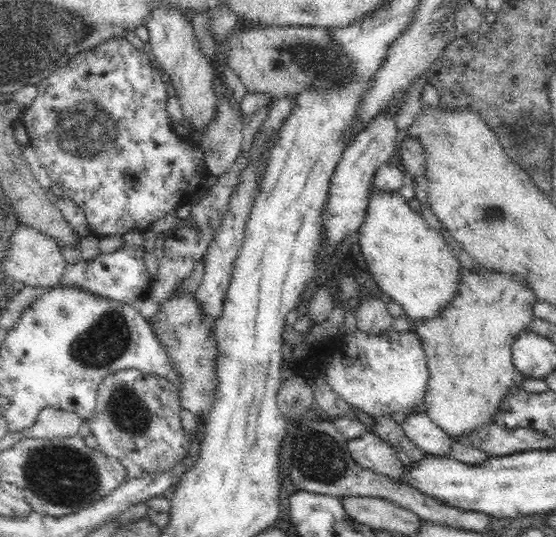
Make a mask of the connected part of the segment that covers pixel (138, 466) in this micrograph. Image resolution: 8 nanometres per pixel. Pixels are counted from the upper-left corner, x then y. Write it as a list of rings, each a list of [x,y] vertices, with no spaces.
[[[136,369],[119,370],[109,374],[98,386],[95,412],[88,420],[90,434],[105,456],[122,464],[126,474],[125,481],[129,478],[147,478],[149,474],[173,468],[181,462],[189,448],[189,439],[183,435],[179,421],[181,409],[178,392],[171,380]]]

